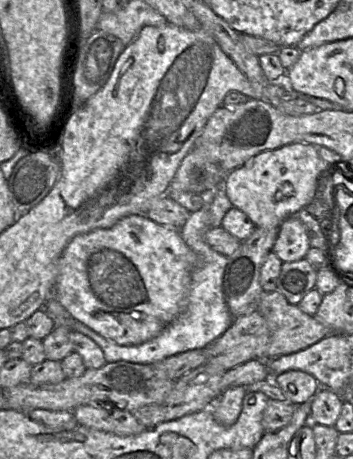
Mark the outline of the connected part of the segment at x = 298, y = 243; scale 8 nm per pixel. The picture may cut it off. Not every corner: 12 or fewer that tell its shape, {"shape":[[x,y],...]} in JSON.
{"shape":[[286,218],[272,251],[282,262],[305,258],[310,248],[302,221]]}

